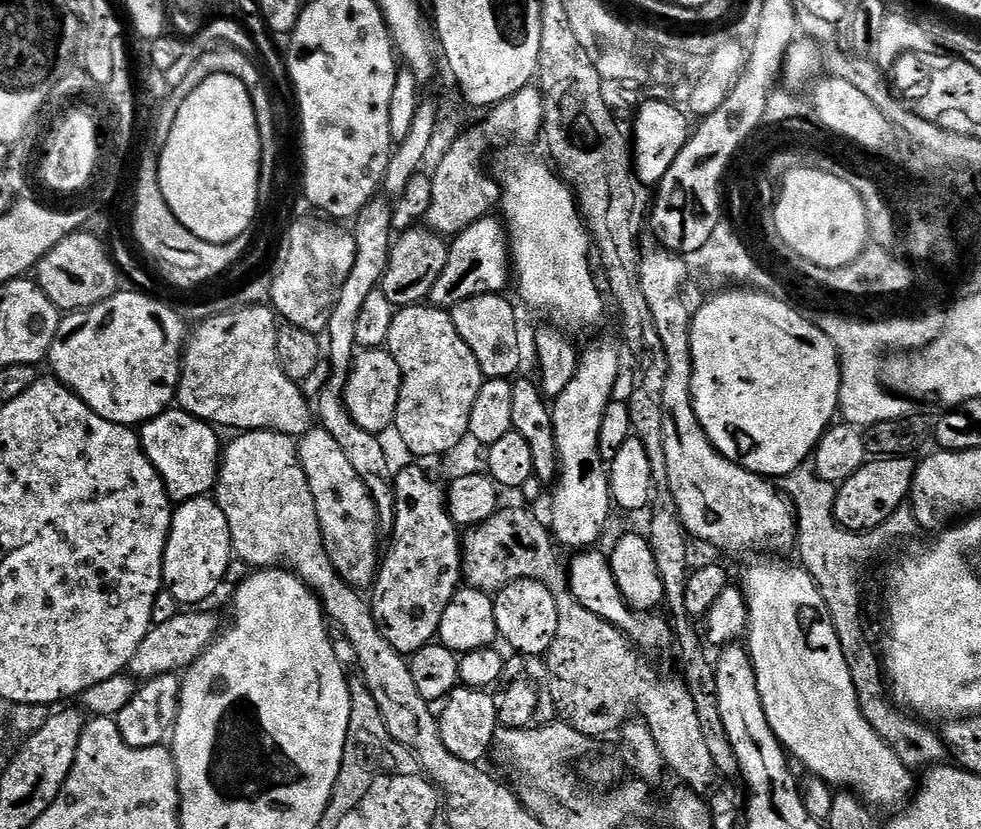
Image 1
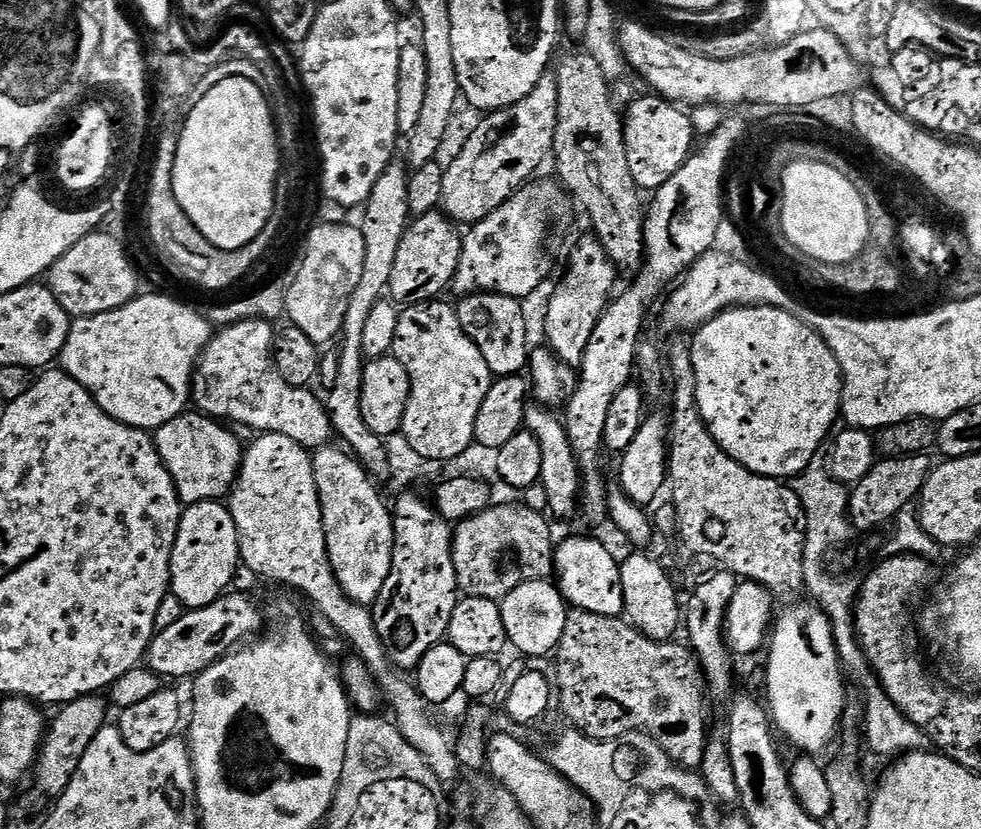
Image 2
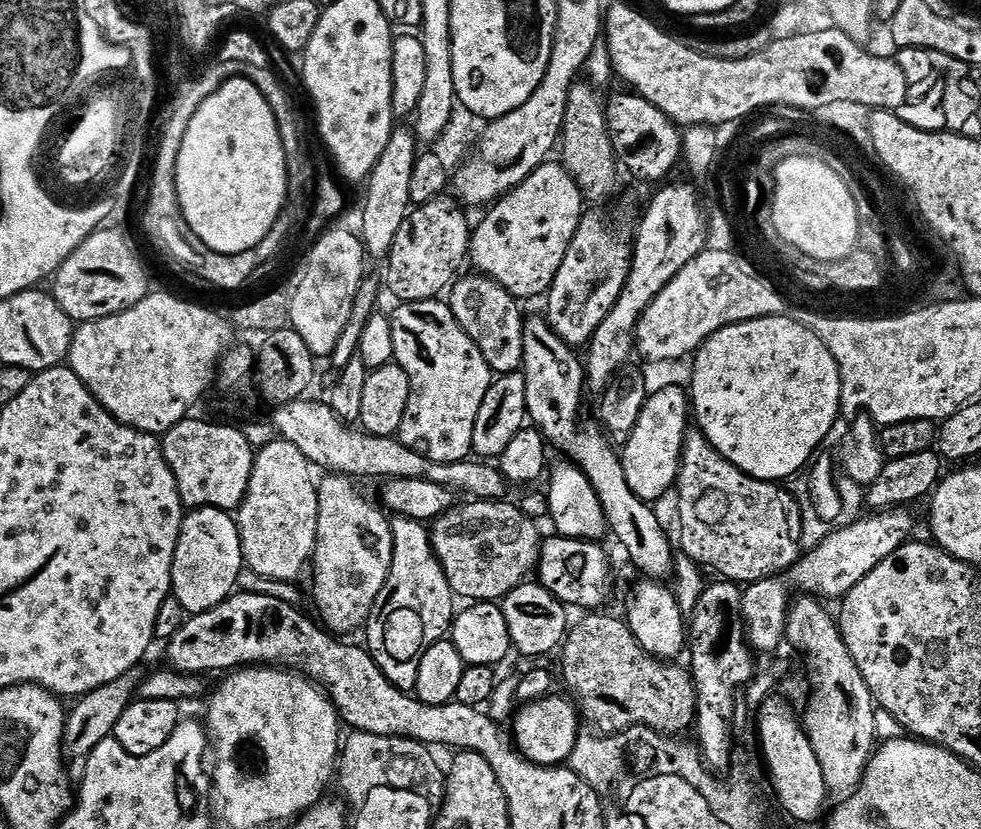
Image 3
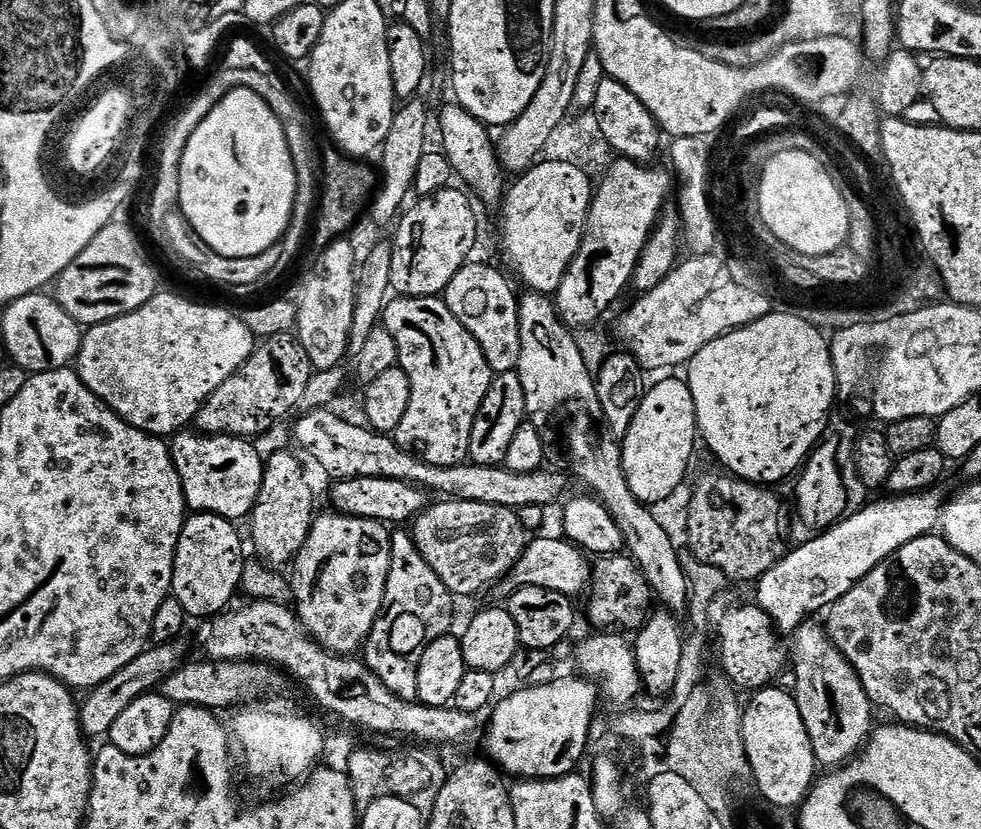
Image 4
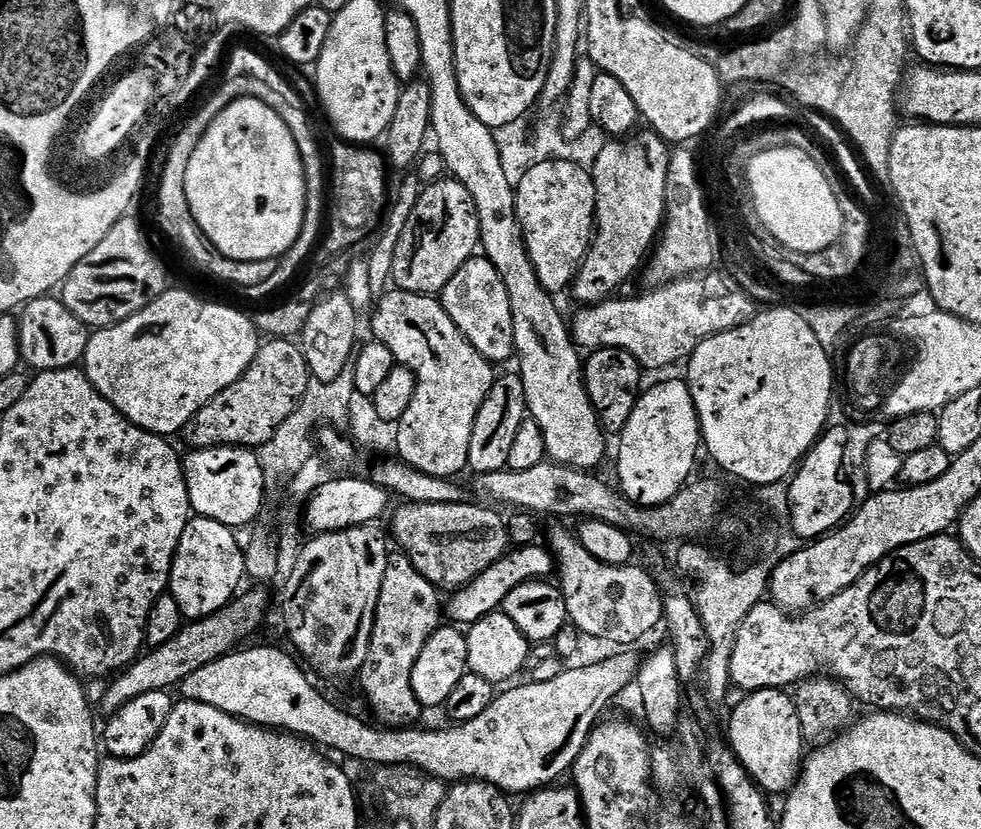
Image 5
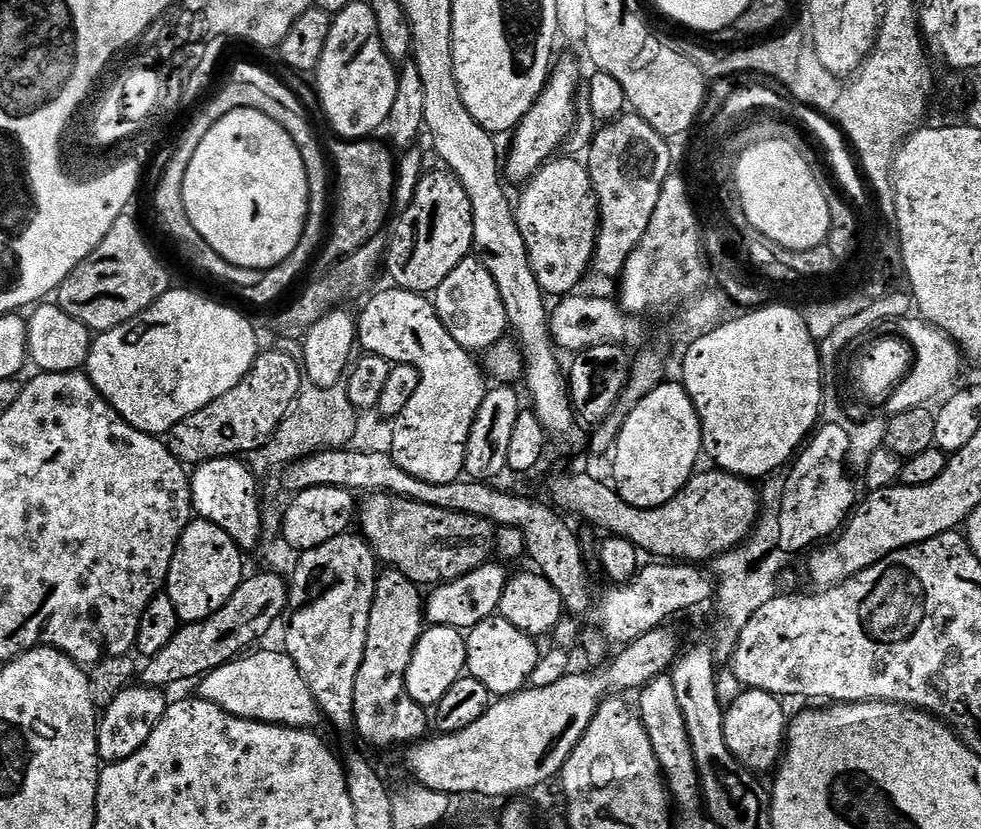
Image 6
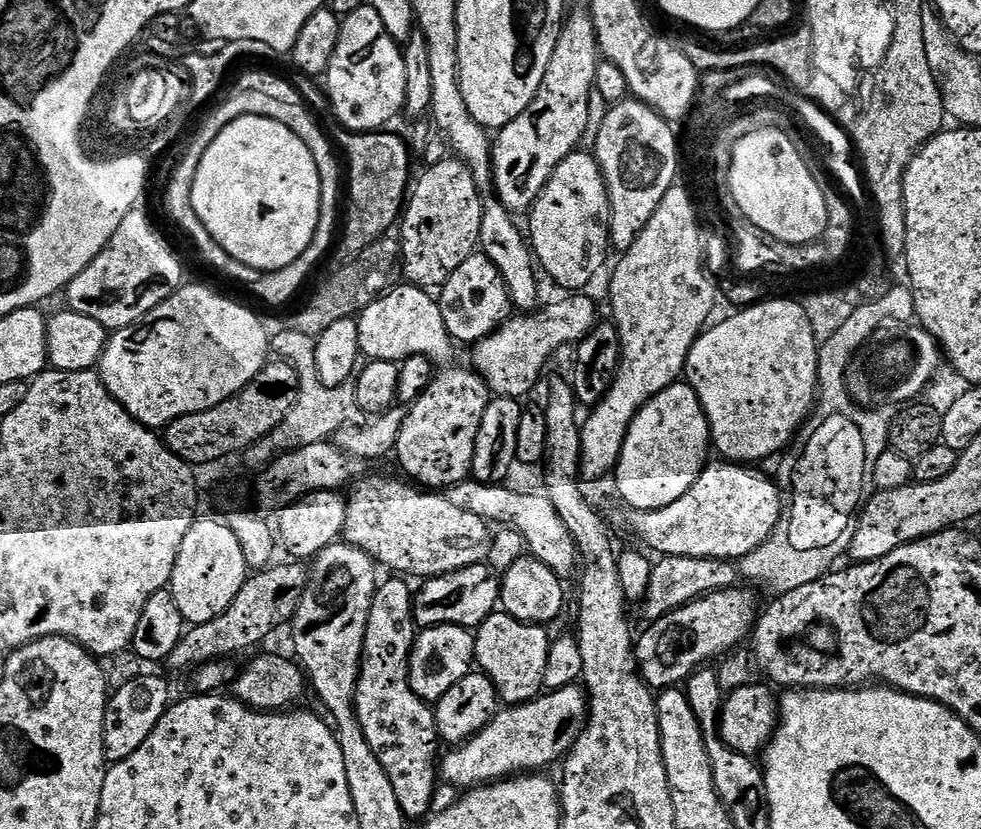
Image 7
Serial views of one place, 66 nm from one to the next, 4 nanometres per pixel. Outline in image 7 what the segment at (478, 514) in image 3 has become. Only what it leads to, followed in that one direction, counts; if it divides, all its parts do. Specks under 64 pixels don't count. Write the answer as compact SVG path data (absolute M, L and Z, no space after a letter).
M369 474L351 485L346 496L348 513L343 535L343 539L347 543L367 552L377 565L384 567L385 564L386 567L396 571L393 573L403 574L408 578L413 578L412 576L420 576L419 578L445 576L451 572L457 572L487 561L494 535L487 520L478 518L478 514L469 514L467 510L462 510L451 502L446 502L443 494L437 494L432 490L421 490L403 479L400 480Z

